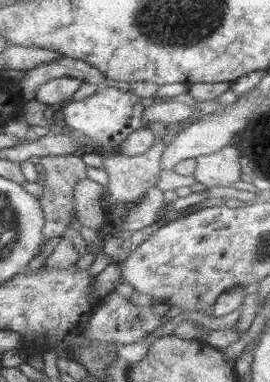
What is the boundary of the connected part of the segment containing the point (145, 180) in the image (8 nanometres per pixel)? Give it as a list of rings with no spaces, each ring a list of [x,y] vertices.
[[[157,139],[141,155],[105,155],[103,169],[108,174],[108,199],[103,202],[107,211],[124,202],[139,202],[149,189],[156,187],[160,173],[161,156],[166,145]]]

